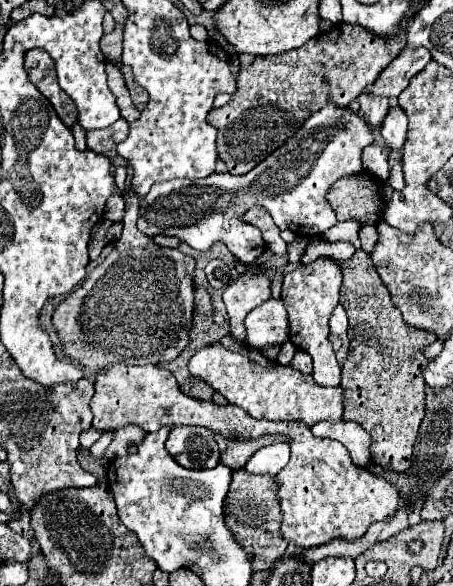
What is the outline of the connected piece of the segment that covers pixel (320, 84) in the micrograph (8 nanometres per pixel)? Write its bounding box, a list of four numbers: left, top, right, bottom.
[208,19,406,175]

